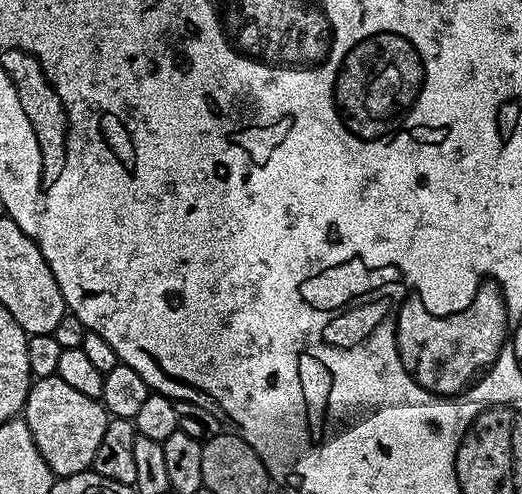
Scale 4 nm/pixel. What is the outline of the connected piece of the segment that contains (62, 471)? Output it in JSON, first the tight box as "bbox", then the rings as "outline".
{"bbox":[23,375,111,478],"outline":[[[57,375],[42,376],[30,383],[23,418],[27,422],[27,430],[31,430],[31,438],[35,438],[39,454],[43,454],[43,462],[47,462],[57,478],[92,469],[95,450],[111,419],[100,400],[87,398],[87,394],[74,390]]]}

